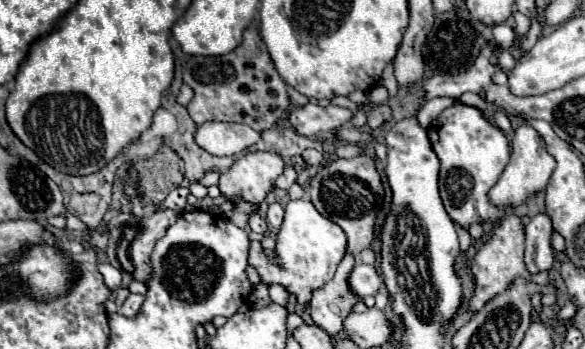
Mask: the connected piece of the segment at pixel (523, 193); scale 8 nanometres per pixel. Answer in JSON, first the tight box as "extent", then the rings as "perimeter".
{"extent":[488,123,554,209],"perimeter":[[[524,123],[514,131],[512,159],[506,165],[504,173],[500,175],[498,183],[488,191],[488,199],[496,207],[512,207],[512,209],[516,209],[516,207],[524,205],[538,191],[544,191],[544,187],[548,185],[548,181],[552,177],[552,171],[554,171],[554,159],[548,155],[546,145],[542,143],[542,137],[538,135],[538,131],[534,131],[532,125]]]}

